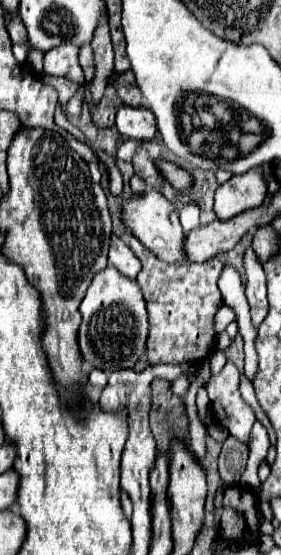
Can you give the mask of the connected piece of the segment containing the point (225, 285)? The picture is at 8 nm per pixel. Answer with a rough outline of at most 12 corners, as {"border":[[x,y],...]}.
{"border":[[224,267],[218,287],[234,309],[244,337],[244,373],[258,369],[256,329],[250,323],[244,287],[234,267]]}

